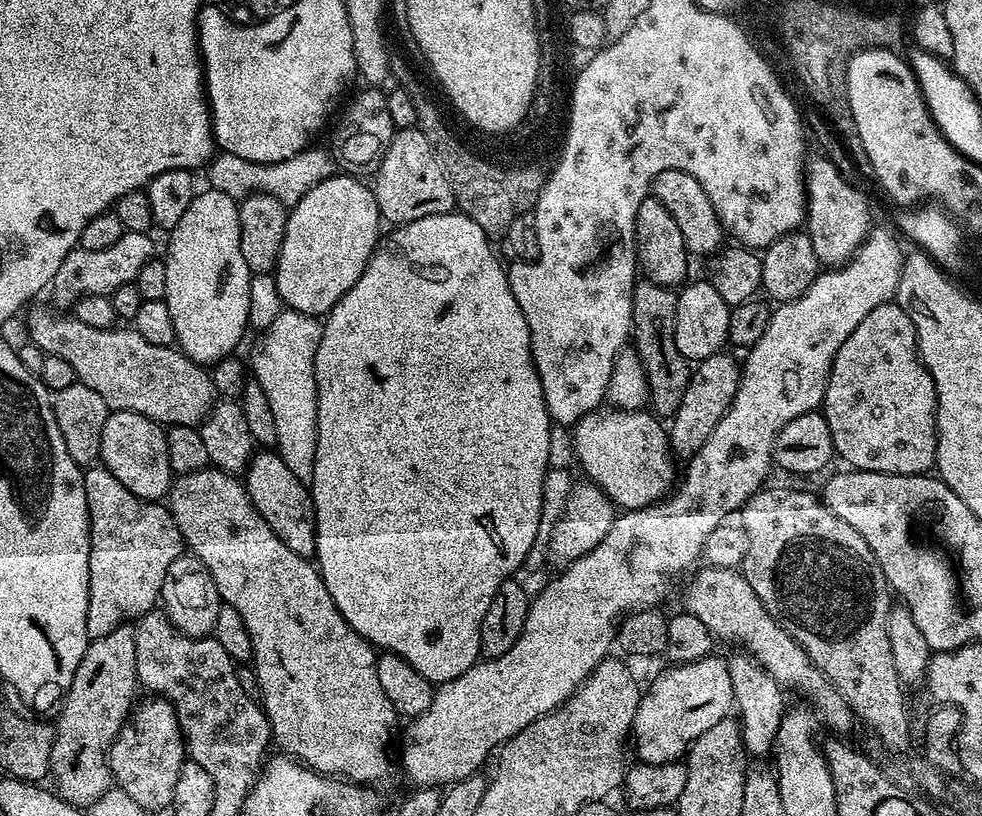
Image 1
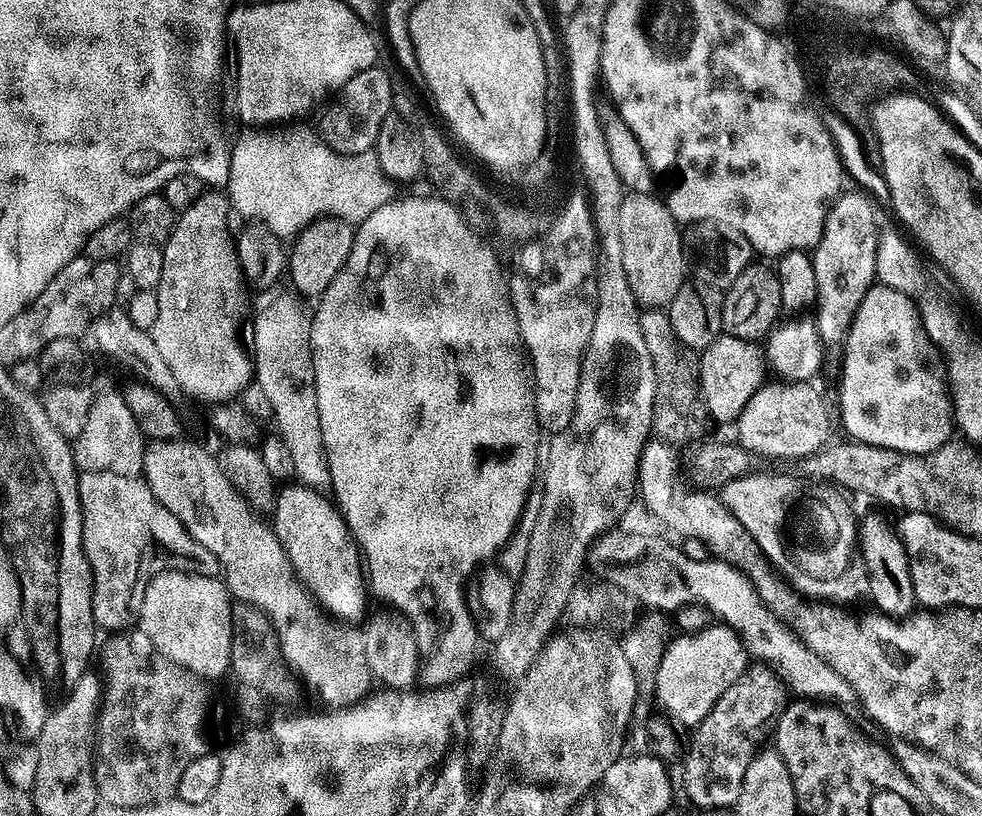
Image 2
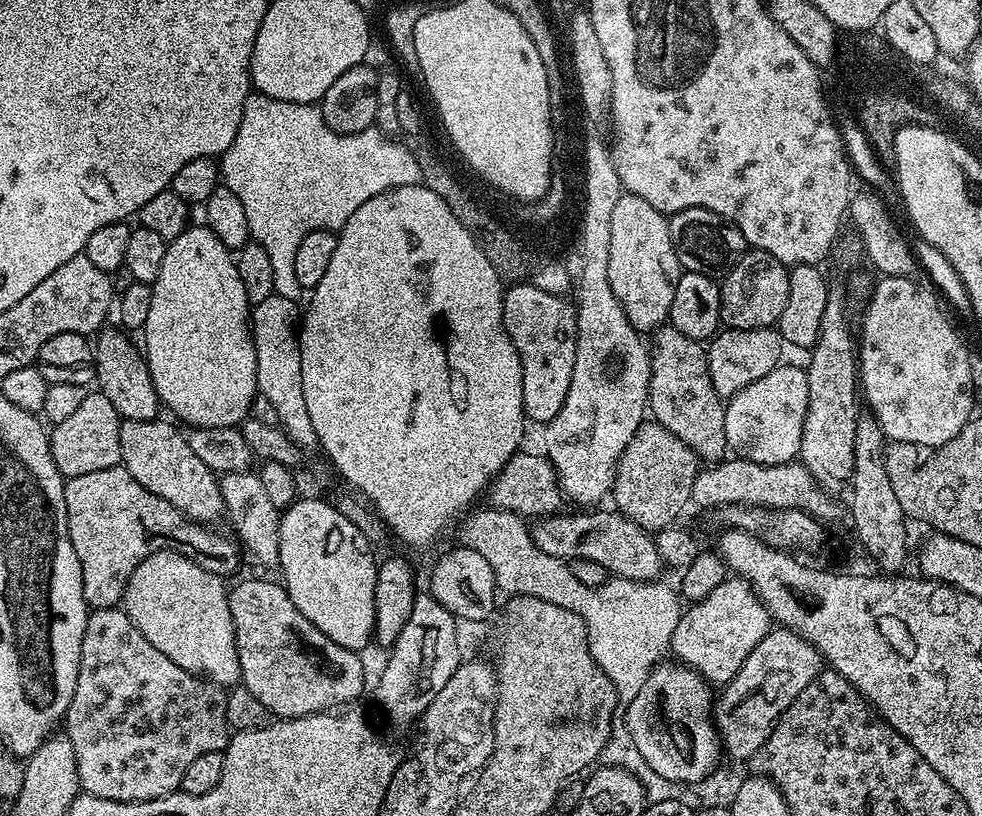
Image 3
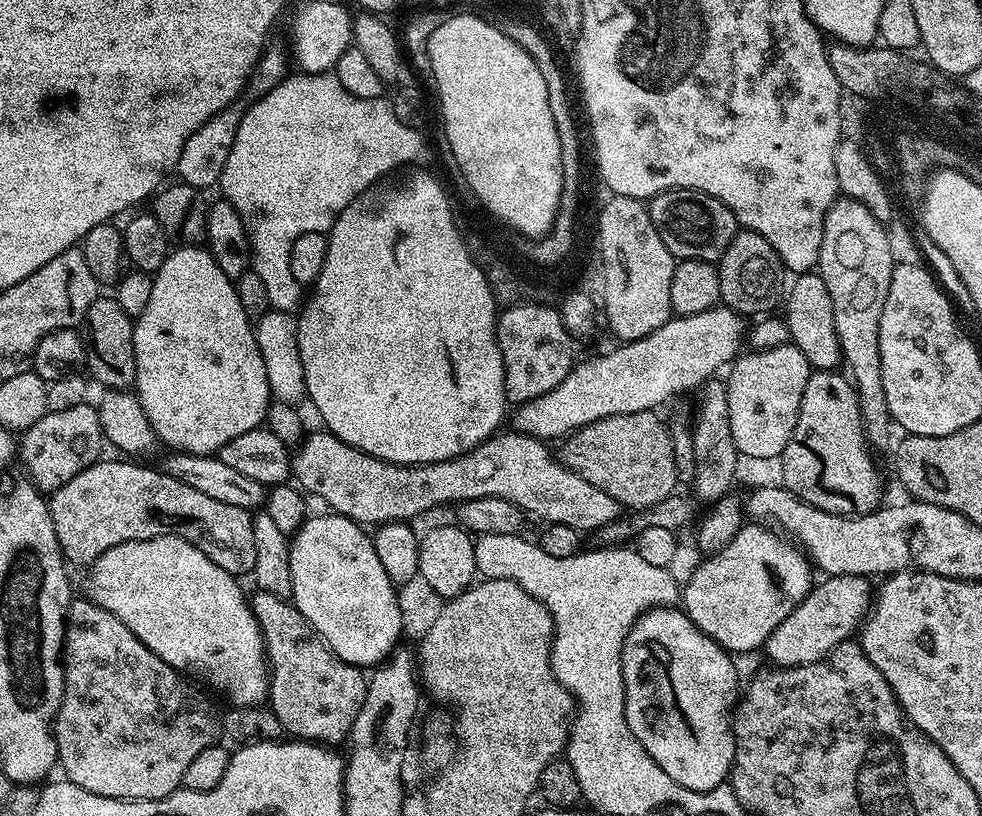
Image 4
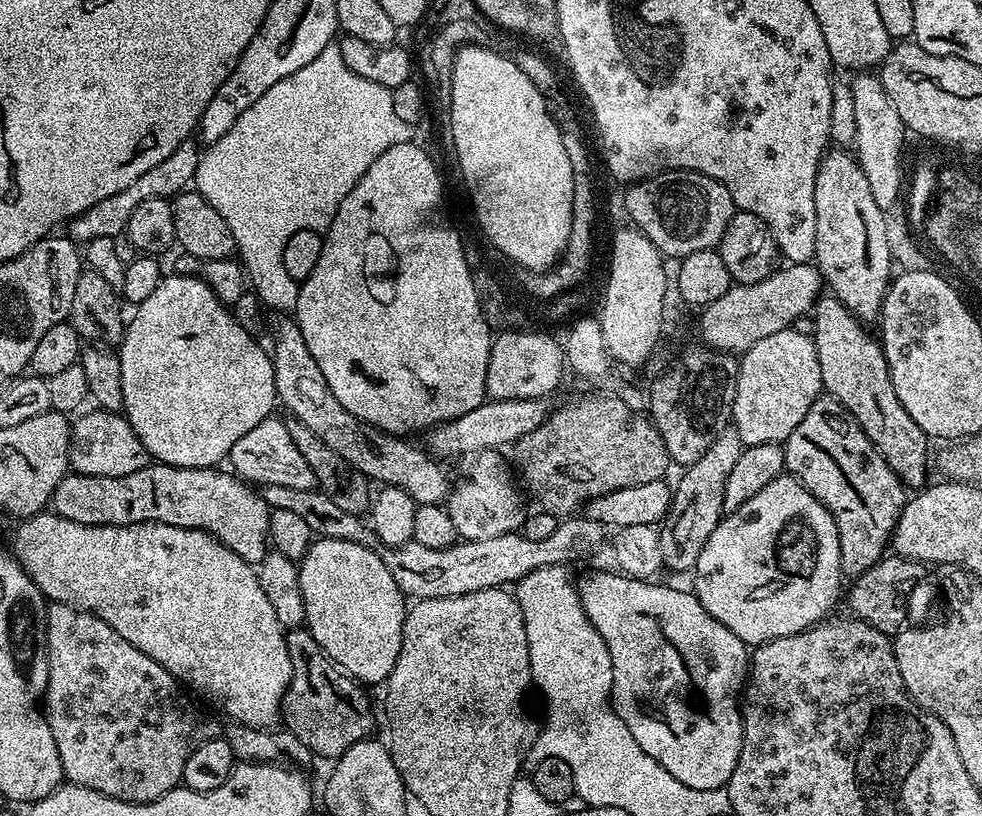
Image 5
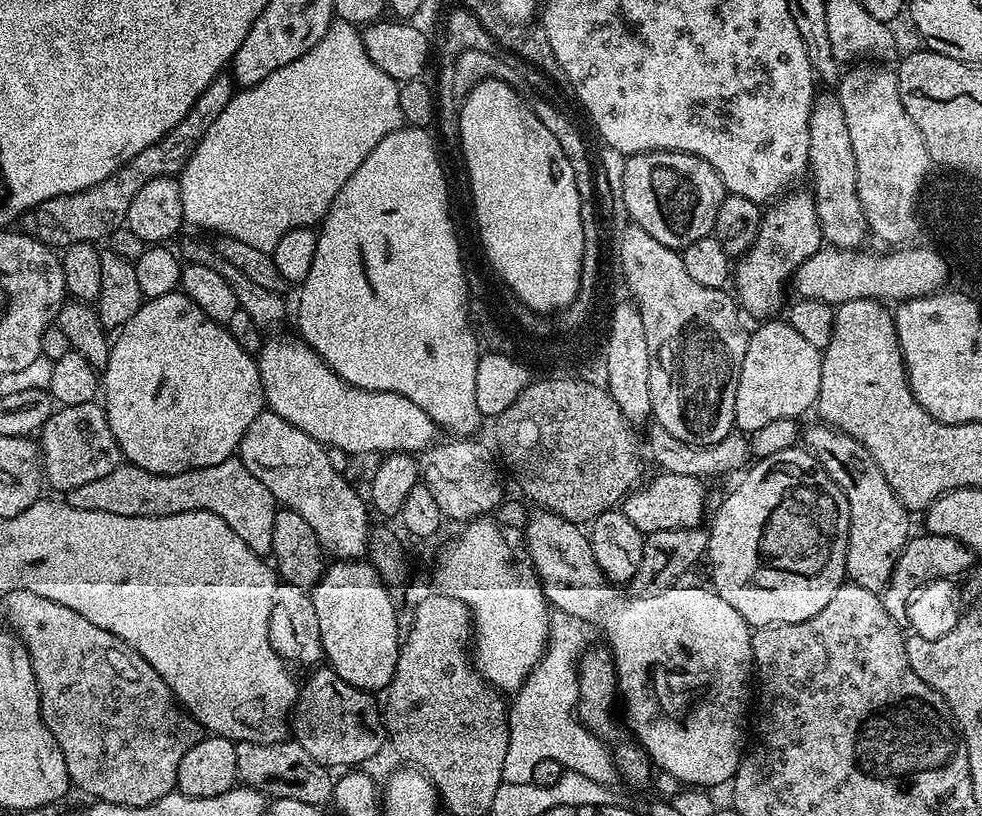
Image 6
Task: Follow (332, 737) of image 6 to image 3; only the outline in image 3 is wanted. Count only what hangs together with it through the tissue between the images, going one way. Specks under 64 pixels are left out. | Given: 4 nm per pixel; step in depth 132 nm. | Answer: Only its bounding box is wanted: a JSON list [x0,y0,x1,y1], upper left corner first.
[228,580,364,720]

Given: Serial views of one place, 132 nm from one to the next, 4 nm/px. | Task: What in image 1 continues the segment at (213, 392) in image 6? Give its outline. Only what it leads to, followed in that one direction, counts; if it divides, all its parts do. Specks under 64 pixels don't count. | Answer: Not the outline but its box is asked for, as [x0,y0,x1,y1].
[162,187,252,366]

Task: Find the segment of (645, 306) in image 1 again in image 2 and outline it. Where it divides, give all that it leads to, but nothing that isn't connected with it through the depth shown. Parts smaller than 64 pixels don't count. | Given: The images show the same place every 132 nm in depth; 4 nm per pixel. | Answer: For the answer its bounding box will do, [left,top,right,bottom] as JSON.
[640,308,706,446]

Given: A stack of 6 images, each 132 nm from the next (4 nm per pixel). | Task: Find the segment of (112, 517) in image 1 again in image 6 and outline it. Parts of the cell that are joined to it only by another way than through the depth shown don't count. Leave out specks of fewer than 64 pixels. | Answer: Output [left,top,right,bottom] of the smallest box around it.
[66,458,278,558]

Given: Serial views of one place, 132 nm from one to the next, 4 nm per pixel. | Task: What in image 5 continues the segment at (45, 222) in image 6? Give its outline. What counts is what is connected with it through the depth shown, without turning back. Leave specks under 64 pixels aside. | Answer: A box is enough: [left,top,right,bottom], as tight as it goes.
[67,139,201,242]

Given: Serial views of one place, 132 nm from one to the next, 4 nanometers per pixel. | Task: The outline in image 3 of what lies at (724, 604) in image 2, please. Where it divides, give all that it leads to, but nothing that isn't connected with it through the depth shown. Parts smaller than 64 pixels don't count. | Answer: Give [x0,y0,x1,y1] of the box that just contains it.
[530,510,662,580]

